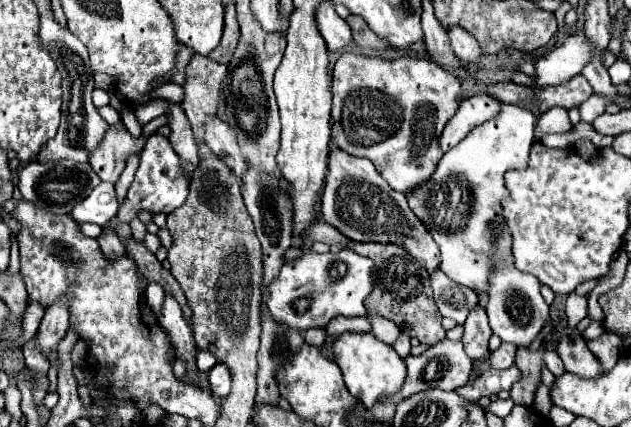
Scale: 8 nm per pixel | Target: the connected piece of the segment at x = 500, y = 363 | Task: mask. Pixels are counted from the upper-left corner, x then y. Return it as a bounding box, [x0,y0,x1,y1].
[489,343,517,371]

